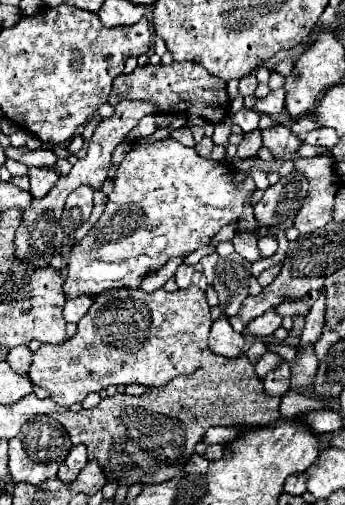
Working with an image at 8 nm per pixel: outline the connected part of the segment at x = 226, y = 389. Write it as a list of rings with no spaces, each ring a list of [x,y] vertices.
[[[204,350],[202,366],[188,376],[180,376],[172,380],[166,388],[148,388],[142,396],[130,394],[116,394],[104,398],[92,410],[72,412],[66,410],[62,414],[52,414],[60,424],[66,428],[74,446],[84,444],[88,450],[88,460],[96,460],[102,468],[108,482],[116,480],[120,486],[130,488],[132,484],[160,484],[172,478],[186,476],[186,464],[194,456],[194,448],[210,426],[270,426],[274,424],[278,414],[280,398],[264,394],[262,380],[256,378],[252,362],[242,354],[238,358],[224,358],[216,356],[210,350]]]

